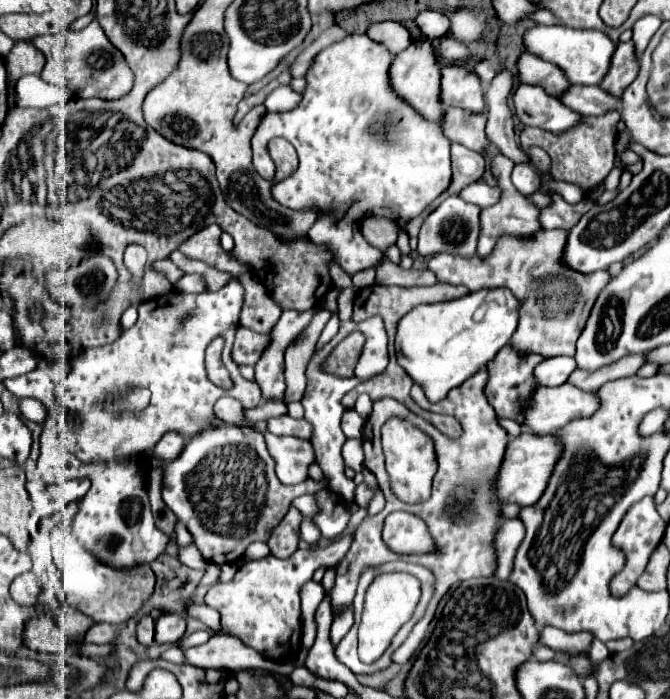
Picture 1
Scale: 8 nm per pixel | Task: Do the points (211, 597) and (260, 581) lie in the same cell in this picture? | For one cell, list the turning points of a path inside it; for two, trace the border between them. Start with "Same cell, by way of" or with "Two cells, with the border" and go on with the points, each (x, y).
Same cell, by way of (236, 590)

